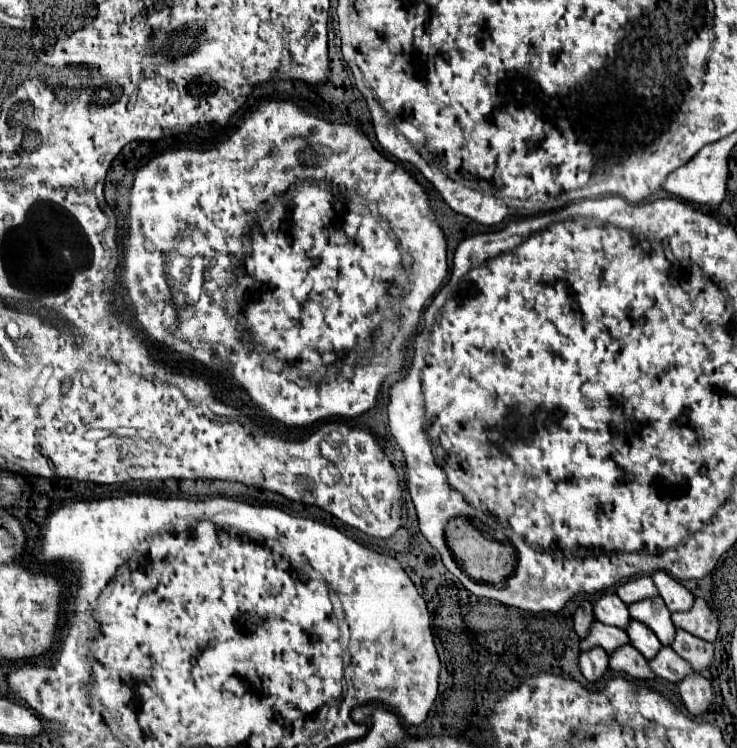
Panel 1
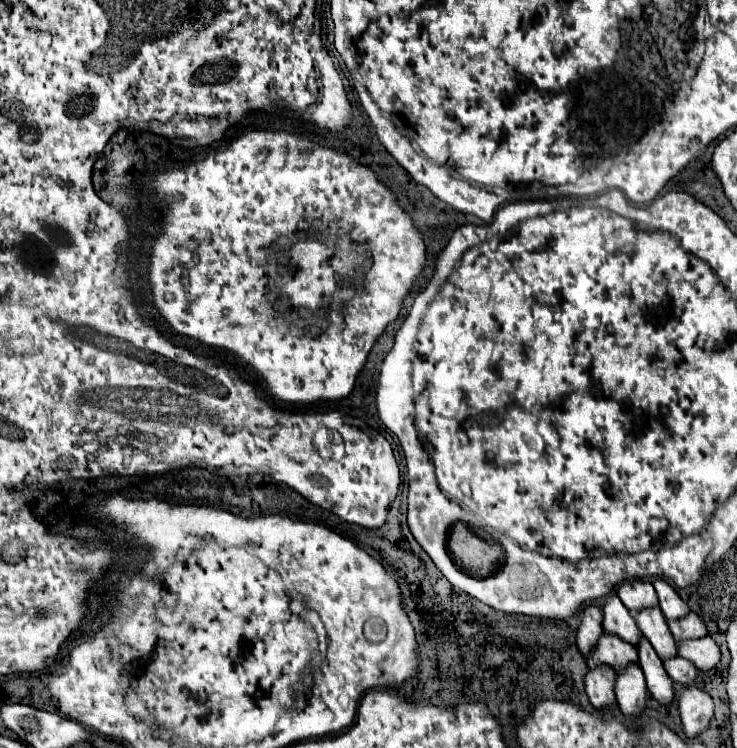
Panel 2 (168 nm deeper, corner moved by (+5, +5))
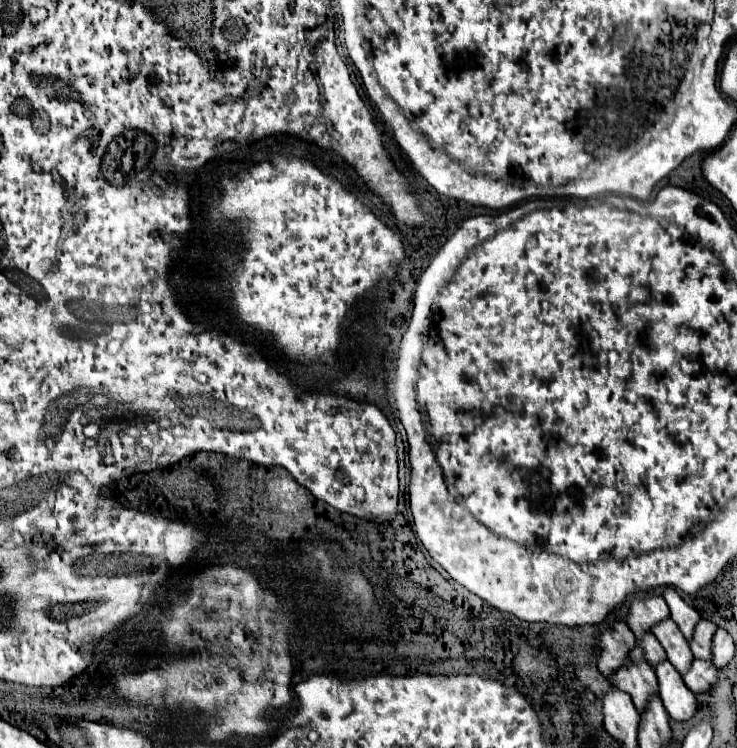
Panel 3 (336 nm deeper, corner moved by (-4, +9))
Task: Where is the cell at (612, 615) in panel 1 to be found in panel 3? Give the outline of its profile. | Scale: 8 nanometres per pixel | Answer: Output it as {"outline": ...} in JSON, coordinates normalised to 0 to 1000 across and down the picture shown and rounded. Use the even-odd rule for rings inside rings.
{"outline":[[[877,845],[868,856],[863,856],[863,864],[855,869],[855,880],[877,882],[879,888],[890,890],[896,882],[904,882],[904,872],[890,850],[885,845]]]}

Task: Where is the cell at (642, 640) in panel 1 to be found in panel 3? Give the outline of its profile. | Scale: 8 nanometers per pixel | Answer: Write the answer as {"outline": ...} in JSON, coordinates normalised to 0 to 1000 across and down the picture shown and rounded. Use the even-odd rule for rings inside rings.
{"outline":[[[906,882],[890,888],[887,896],[893,904],[896,933],[909,960],[923,963],[923,965],[936,963],[944,952],[944,930],[931,920],[923,898],[915,896],[915,890]]]}

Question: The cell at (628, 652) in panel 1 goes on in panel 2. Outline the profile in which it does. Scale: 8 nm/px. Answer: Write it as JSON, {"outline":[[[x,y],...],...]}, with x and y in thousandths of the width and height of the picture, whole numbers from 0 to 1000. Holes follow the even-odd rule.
{"outline":[[[856,888],[848,898],[837,901],[834,928],[845,957],[851,960],[870,957],[878,939],[878,920],[875,920],[875,904],[864,888]]]}

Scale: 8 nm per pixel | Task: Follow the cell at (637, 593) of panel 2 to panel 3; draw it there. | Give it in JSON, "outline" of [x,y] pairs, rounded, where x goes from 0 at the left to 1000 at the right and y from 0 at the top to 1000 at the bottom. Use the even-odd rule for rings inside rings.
{"outline":[[[877,794],[871,799],[860,799],[855,805],[855,818],[852,818],[852,837],[863,850],[871,850],[877,842],[882,842],[890,832],[906,826],[906,810],[904,802],[893,794]]]}

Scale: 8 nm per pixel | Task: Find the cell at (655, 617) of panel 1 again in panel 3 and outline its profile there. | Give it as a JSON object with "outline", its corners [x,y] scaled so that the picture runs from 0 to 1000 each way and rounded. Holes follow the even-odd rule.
{"outline":[[[904,826],[904,829],[893,832],[893,834],[887,834],[885,845],[893,853],[893,858],[901,864],[901,869],[904,869],[906,882],[912,885],[912,890],[923,901],[928,901],[936,893],[942,877],[936,872],[936,864],[934,864],[931,853],[925,850],[925,845],[920,842],[920,837],[915,834],[915,829]]]}

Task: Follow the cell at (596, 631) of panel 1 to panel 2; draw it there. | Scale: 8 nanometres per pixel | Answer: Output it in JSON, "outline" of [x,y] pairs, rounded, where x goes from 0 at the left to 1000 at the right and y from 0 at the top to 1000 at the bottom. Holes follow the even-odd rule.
{"outline":[[[818,848],[810,866],[796,880],[796,890],[799,896],[807,896],[818,888],[829,890],[834,898],[843,898],[851,893],[851,888],[864,888],[864,866],[837,856],[837,850]]]}

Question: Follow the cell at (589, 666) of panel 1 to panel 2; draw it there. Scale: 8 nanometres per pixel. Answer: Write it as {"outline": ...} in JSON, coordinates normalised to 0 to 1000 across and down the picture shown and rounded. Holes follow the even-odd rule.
{"outline":[[[815,890],[810,896],[799,896],[794,904],[794,922],[807,949],[818,947],[834,947],[834,898],[824,890]]]}

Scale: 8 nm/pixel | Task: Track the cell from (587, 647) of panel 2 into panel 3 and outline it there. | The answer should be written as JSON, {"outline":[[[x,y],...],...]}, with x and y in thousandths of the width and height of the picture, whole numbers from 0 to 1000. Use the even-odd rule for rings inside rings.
{"outline":[[[830,829],[830,834],[820,840],[814,848],[814,864],[811,864],[814,874],[809,885],[811,896],[825,906],[828,898],[833,898],[847,888],[860,858],[863,858],[863,850],[852,840],[852,834],[844,829]]]}

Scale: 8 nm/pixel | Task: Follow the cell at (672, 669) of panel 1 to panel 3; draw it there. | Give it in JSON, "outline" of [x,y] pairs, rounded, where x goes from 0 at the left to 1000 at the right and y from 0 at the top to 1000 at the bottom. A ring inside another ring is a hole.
{"outline":[[[942,882],[936,896],[925,904],[928,914],[942,925],[955,925],[972,912],[972,890],[963,882]]]}

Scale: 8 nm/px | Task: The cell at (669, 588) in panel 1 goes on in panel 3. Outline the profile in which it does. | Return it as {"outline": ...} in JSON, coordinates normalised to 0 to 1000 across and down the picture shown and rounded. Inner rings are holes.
{"outline":[[[915,786],[901,789],[901,802],[909,813],[909,826],[920,834],[920,840],[931,850],[931,856],[936,856],[939,845],[942,845],[942,837],[950,829],[950,821],[942,813],[936,813]]]}

